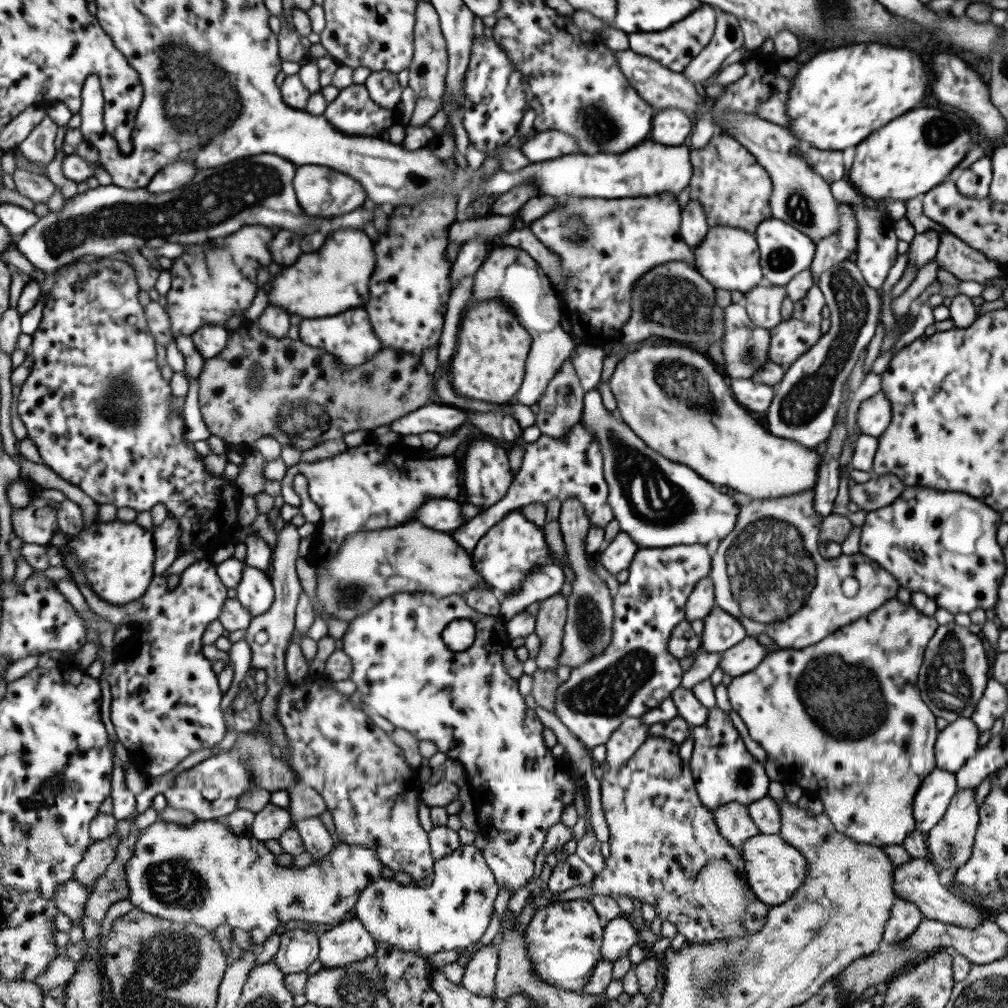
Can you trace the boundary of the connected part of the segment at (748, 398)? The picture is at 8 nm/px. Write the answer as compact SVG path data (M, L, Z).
M727 378L733 398L748 412L766 412L774 395L772 387L749 378Z

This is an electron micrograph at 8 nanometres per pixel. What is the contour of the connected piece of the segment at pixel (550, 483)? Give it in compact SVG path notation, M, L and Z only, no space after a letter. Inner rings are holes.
M581 422L573 424L573 428L569 428L561 438L552 439L550 436L540 434L535 442L523 441L522 446L521 466L507 487L506 495L451 533L455 542L464 548L465 552L472 552L476 542L498 521L499 516L526 504L535 502L546 504L553 498L561 503L566 498L576 498L582 504L590 526L603 528L607 522L614 519L606 501L608 488L603 476L599 443L587 429L583 428Z

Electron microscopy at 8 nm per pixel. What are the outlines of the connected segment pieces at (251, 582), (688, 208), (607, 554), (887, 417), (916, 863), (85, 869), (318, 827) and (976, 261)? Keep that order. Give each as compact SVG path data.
M245 565L243 578L236 588L236 597L253 617L269 612L276 597L272 577L264 570Z
M689 199L680 211L681 238L690 250L695 250L702 243L708 231L703 209L696 200Z
M619 531L603 550L603 554L600 554L597 558L600 560L600 566L609 574L615 575L617 572L628 568L637 549L638 546L634 543L634 540L631 540L628 534Z
M882 390L860 402L855 424L860 434L877 438L891 422L891 406Z
M911 858L902 865L895 866L892 874L893 892L896 898L905 902L911 902L923 918L946 922L959 928L977 928L983 920L988 919L980 908L961 902L953 894L945 890L945 886L939 883L938 870L926 858Z
M117 834L111 835L111 837L97 841L93 843L89 850L86 852L85 858L81 863L77 864L74 879L88 888L94 888L96 880L103 876L111 864L114 863L116 856L118 855L118 846L125 839L120 839L117 837Z
M318 816L301 820L294 826L305 841L306 850L312 855L312 864L318 863L324 855L333 850L335 843Z
M934 231L938 234L939 239L935 257L937 266L941 270L946 270L959 281L973 281L978 283L1004 276L1004 273L1001 272L1000 264L988 259L982 252L974 251L968 244L959 240L955 235Z

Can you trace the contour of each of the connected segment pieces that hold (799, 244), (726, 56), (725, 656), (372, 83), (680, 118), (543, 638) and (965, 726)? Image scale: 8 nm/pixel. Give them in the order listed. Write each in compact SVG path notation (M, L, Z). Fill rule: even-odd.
M771 217L757 225L754 237L760 254L763 283L786 286L795 276L795 273L810 266L814 255L815 242L788 224Z
M715 9L715 28L711 40L688 62L680 74L695 86L716 73L721 62L727 62L744 44L741 27L732 14Z
M746 636L741 642L722 652L717 667L732 678L741 676L753 670L769 653L770 650L759 644L756 638Z
M370 72L363 86L375 104L387 110L395 108L400 99L401 87L395 73Z
M678 108L656 110L651 119L649 138L657 144L681 146L693 130L694 120Z
M561 593L539 601L537 614L534 616L534 633L539 639L539 650L534 661L540 669L553 669L558 664L562 651L561 639L566 619L566 600Z
M970 717L947 723L934 742L935 769L954 774L978 751L980 732Z

